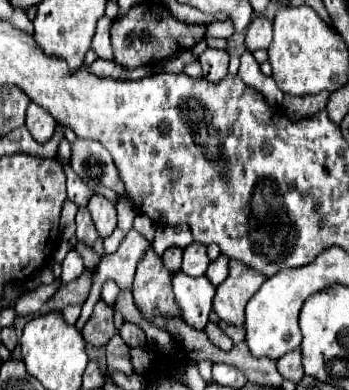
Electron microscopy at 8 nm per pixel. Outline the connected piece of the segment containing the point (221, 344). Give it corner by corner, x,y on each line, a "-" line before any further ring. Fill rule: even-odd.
213,322
207,324
205,334
209,336
209,340
211,340
217,348
221,348
221,350
225,350
225,352
229,352
229,350
233,348
233,342
231,342
231,340
225,336
225,332
221,332
221,328
219,328
217,324
213,324

